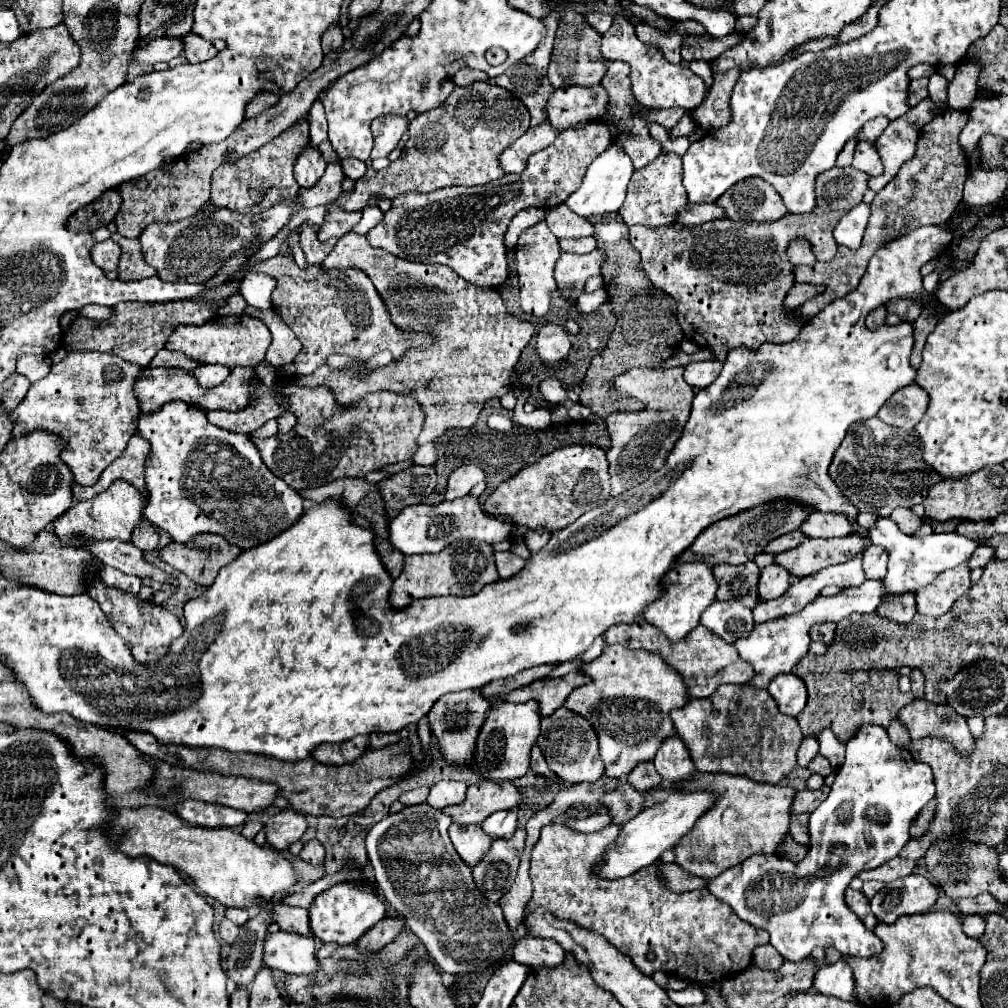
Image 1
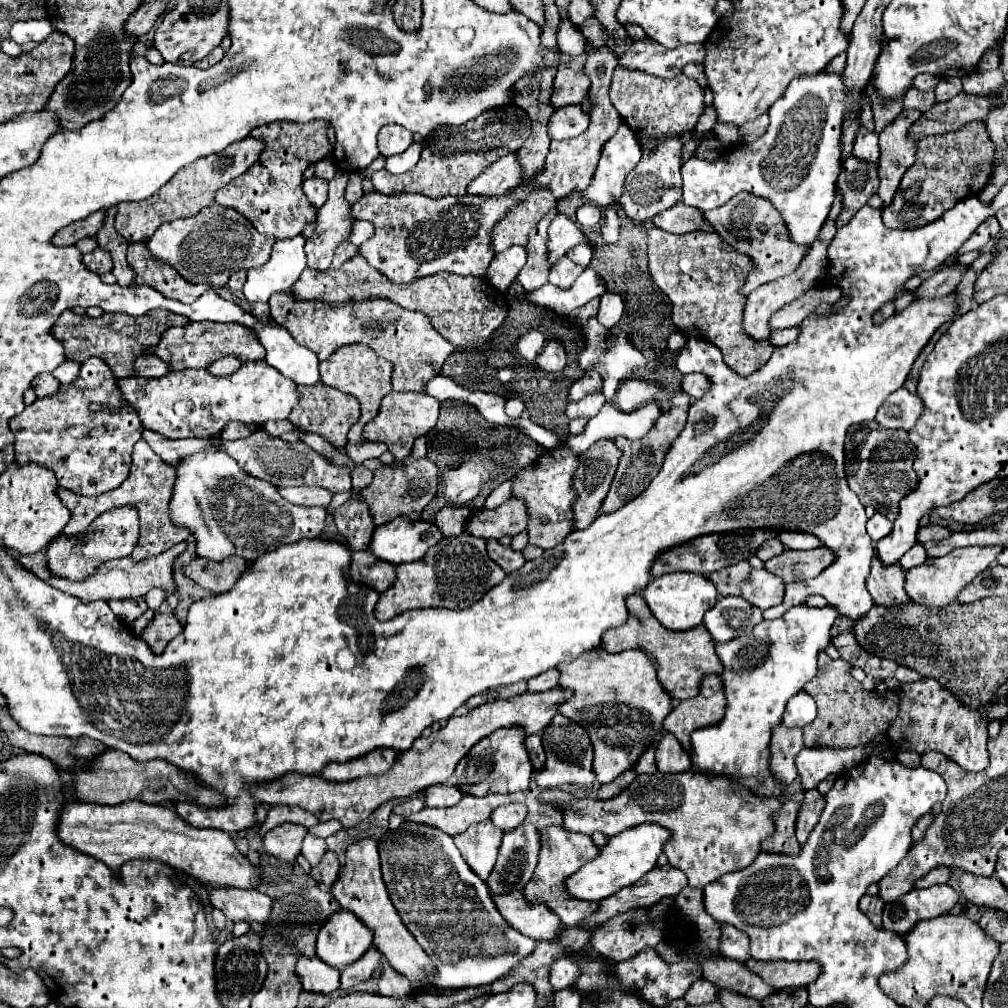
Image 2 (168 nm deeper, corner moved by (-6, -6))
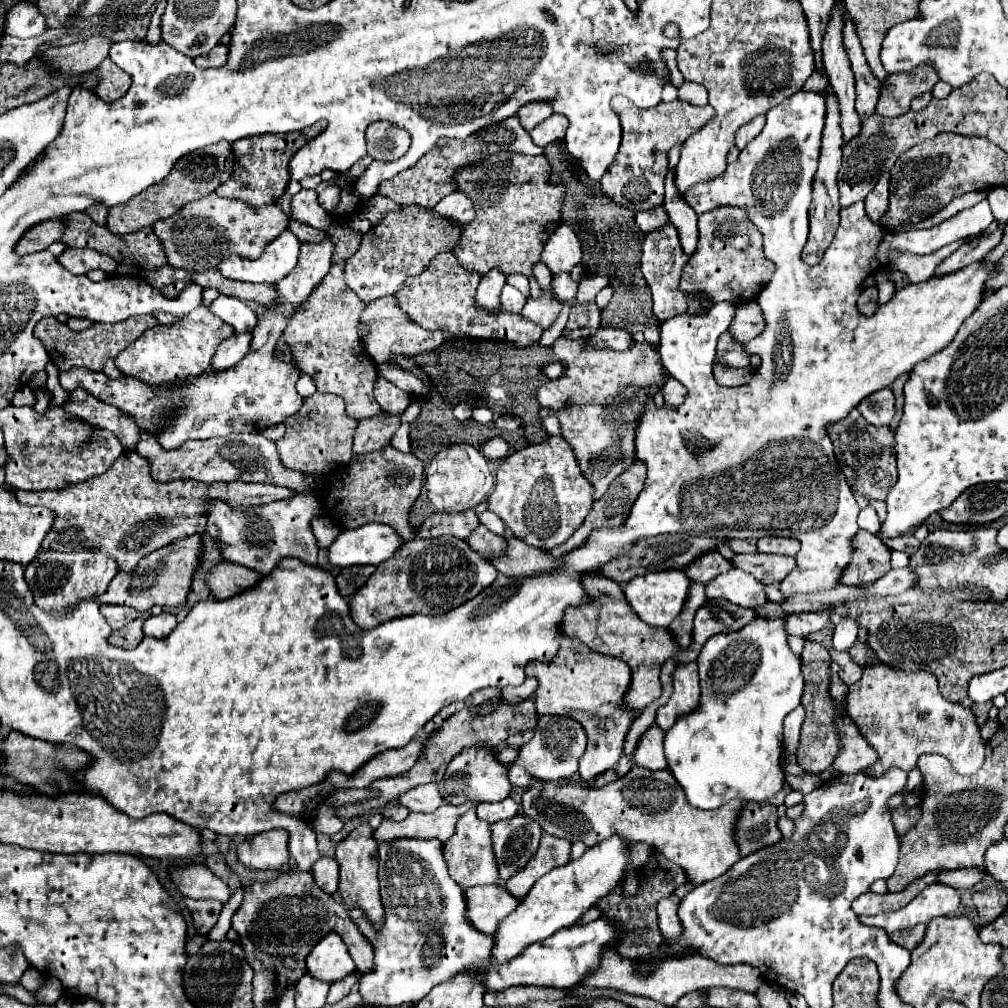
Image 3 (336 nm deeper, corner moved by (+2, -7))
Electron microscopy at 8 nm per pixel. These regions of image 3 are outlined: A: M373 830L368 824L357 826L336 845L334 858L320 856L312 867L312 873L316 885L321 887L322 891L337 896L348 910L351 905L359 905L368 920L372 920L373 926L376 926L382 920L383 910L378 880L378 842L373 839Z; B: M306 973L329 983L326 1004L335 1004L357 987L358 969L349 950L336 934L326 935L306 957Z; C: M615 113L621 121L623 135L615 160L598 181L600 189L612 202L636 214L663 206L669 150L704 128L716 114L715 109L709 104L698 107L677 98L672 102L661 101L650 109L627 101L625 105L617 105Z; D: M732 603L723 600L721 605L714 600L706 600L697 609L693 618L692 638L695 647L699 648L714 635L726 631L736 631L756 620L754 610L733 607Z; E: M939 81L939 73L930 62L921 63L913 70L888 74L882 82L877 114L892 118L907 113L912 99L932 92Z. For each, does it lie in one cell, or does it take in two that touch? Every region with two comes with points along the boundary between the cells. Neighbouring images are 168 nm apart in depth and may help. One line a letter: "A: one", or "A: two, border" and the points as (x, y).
A: two, border (334, 857), (339, 868), (337, 895)
B: two, border (357, 972), (348, 974), (339, 981), (330, 984)
C: one
D: one
E: one

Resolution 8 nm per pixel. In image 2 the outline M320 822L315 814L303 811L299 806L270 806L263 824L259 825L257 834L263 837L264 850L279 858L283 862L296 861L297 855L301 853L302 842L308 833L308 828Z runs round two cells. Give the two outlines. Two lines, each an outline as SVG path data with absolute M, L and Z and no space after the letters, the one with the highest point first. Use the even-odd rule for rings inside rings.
M270 806L268 807L265 822L258 826L259 832L257 832L257 834L261 837L265 837L265 834L267 834L269 830L285 823L300 824L308 829L314 824L318 824L318 822L320 821L315 814L307 813L299 806Z
M285 823L269 830L263 837L264 850L283 862L296 861L308 829L300 824Z

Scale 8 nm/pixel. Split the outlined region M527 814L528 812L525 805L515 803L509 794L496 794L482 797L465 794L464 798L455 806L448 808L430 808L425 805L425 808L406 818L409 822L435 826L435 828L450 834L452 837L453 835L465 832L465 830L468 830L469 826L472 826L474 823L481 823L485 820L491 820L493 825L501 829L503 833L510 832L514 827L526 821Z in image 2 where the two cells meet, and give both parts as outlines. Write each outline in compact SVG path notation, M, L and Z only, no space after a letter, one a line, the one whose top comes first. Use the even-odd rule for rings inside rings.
M465 794L464 798L455 806L430 808L425 805L425 808L406 818L409 822L435 826L452 837L465 832L474 823L490 820L493 810L499 806L512 804L513 801L509 794L482 797Z
M521 803L499 806L491 813L491 822L503 833L510 832L514 827L521 825L526 821L527 808Z

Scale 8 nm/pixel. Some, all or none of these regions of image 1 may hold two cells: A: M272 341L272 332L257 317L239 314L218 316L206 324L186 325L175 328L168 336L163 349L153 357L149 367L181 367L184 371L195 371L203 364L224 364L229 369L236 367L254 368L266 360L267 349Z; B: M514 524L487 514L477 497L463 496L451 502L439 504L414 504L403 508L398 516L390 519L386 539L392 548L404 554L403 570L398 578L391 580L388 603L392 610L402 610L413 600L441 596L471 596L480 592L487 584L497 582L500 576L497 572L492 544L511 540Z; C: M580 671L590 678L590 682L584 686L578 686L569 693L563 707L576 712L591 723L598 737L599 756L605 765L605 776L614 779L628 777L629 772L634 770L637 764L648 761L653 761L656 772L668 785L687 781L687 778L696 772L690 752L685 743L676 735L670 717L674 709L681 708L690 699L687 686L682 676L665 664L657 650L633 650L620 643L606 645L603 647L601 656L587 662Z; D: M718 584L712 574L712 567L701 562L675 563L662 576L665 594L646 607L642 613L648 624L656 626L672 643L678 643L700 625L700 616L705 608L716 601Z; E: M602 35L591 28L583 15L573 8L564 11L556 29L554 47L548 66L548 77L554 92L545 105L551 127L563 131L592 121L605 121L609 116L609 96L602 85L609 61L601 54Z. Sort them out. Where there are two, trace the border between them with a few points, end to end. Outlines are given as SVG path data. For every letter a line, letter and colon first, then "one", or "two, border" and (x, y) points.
A: two, border (164, 346), (166, 349), (182, 351), (200, 364)
B: two, border (491, 544), (480, 539), (459, 539), (446, 545), (439, 551), (404, 556)
C: two, border (675, 735), (670, 735), (660, 744), (652, 760)
D: one
E: two, border (601, 83), (599, 82), (588, 87), (572, 84), (558, 87), (554, 90)

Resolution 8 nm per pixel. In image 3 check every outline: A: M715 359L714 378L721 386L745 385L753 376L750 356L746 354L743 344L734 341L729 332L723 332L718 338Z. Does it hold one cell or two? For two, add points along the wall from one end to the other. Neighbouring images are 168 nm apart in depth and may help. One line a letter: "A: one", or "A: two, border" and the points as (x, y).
A: two, border (716, 362), (736, 368), (750, 366)

